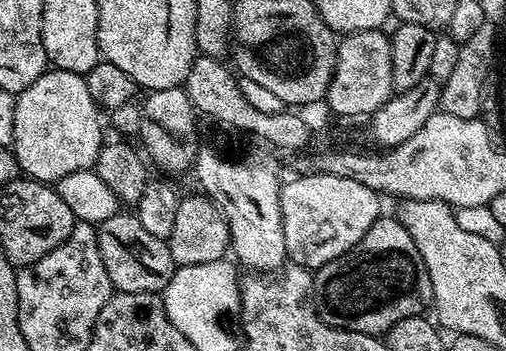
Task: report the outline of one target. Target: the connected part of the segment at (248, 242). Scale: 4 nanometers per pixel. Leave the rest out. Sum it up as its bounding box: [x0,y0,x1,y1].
[192,147,287,273]

